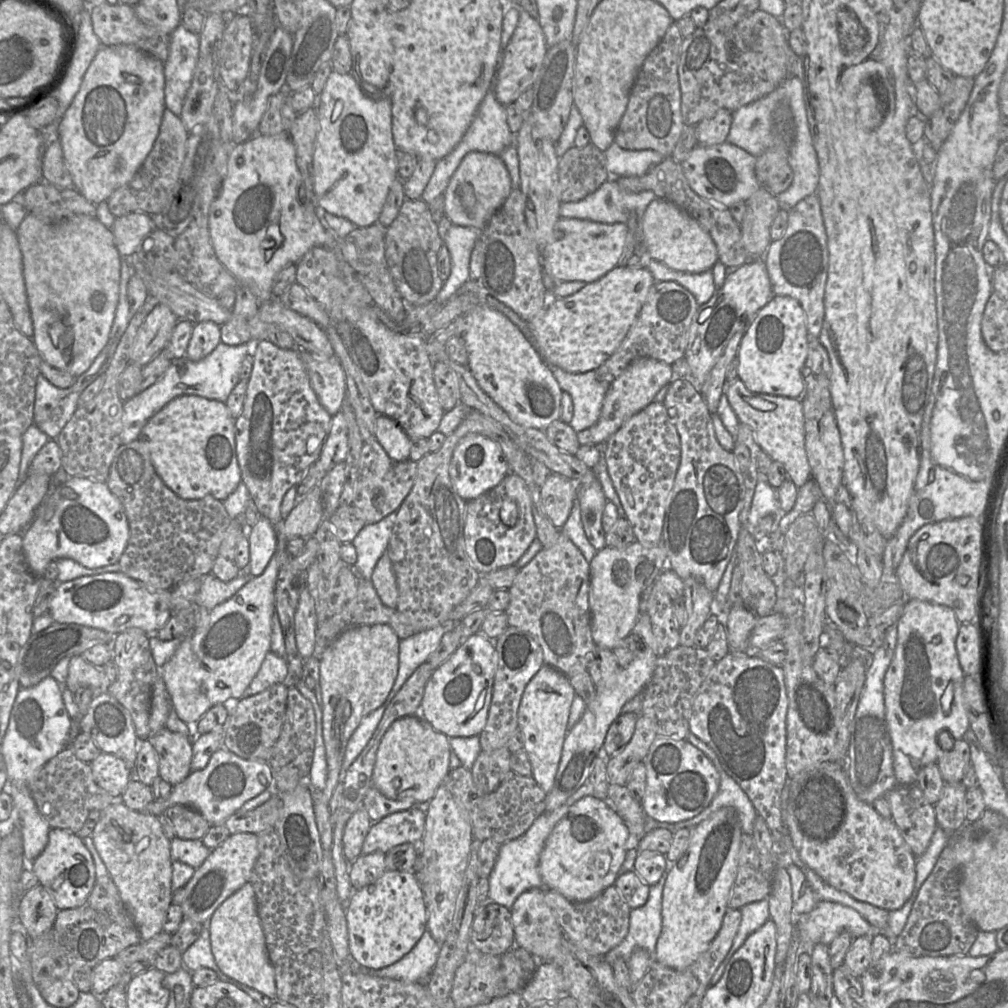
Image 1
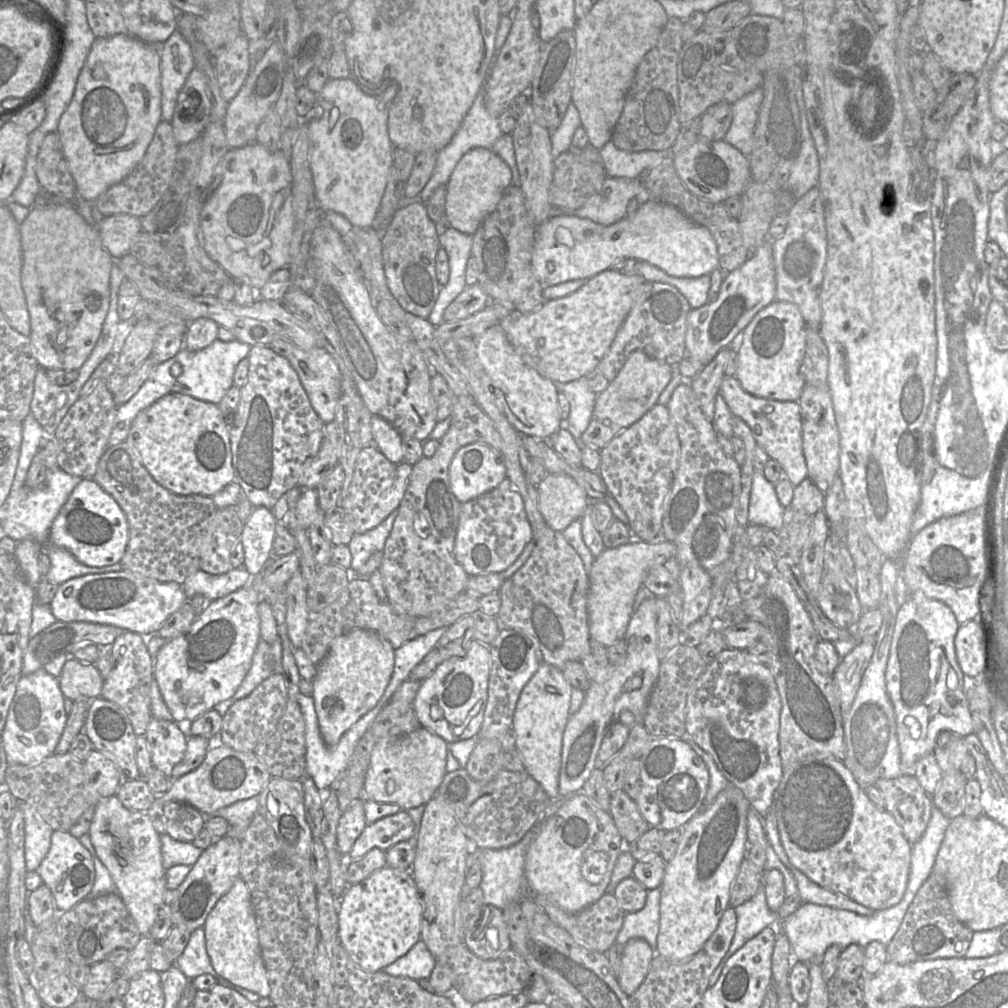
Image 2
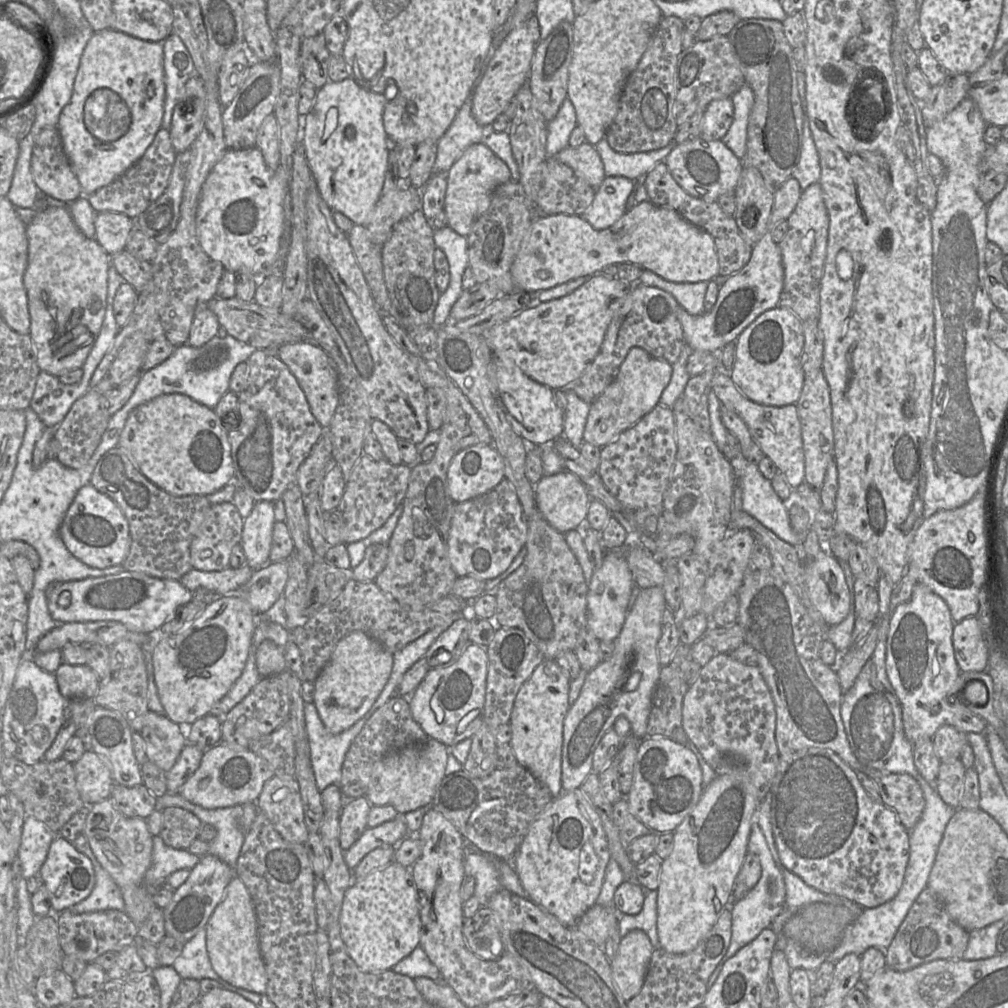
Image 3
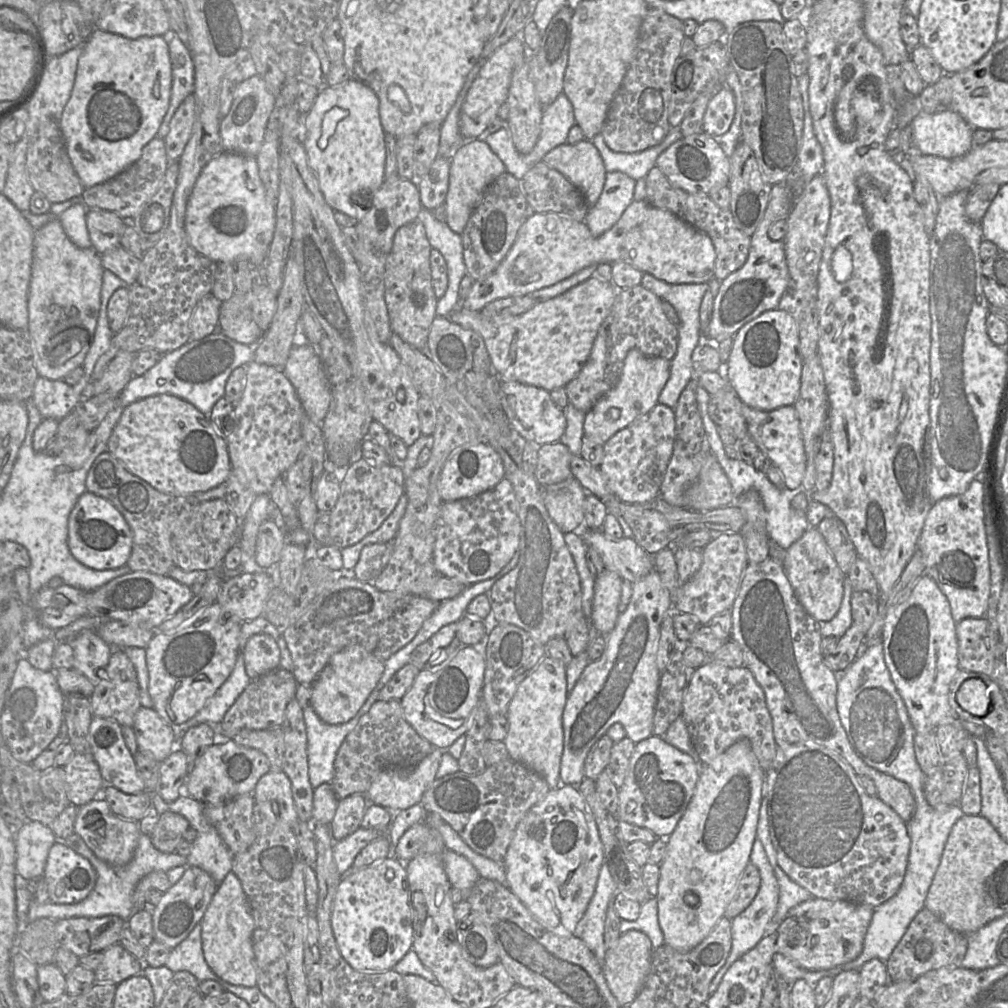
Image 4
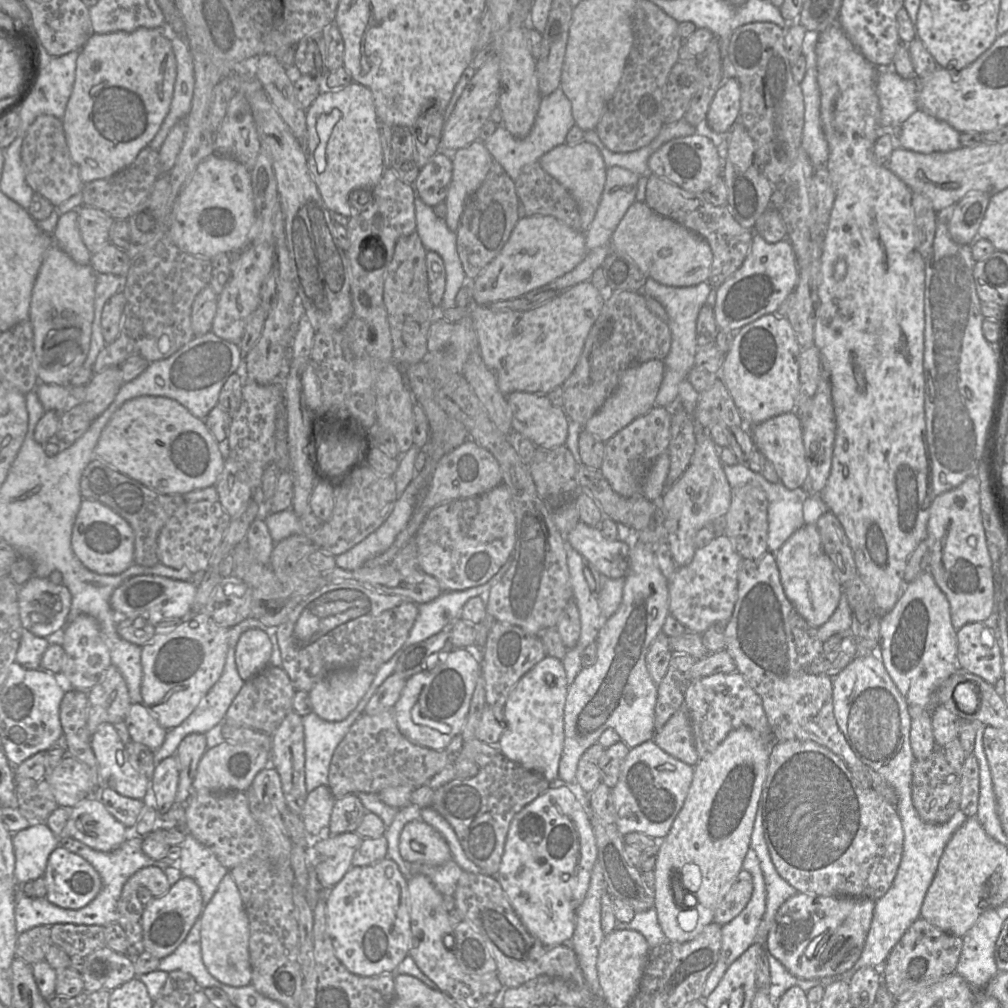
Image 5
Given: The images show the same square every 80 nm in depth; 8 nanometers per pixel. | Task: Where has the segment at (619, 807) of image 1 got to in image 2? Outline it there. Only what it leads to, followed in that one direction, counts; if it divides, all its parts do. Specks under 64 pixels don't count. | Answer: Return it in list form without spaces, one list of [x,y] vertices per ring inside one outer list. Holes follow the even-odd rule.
[[[623,789],[611,794],[610,814],[626,845],[636,841],[650,828],[636,802]]]

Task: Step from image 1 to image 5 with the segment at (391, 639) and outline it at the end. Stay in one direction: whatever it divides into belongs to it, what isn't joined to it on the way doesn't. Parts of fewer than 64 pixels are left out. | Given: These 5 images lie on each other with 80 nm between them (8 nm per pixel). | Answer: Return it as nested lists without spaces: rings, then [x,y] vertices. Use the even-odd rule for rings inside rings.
[[[359,669],[329,673],[309,692],[313,711],[329,722],[346,719],[368,691],[374,675]]]

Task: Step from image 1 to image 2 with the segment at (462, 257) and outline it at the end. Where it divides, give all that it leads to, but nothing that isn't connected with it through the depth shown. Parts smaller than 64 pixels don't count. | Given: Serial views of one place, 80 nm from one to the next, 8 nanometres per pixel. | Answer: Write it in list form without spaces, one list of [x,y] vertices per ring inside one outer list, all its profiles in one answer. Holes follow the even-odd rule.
[[[450,227],[439,237],[439,243],[448,255],[450,275],[448,283],[441,287],[438,299],[428,318],[437,327],[441,325],[446,308],[466,289],[466,266],[471,257],[473,236]]]

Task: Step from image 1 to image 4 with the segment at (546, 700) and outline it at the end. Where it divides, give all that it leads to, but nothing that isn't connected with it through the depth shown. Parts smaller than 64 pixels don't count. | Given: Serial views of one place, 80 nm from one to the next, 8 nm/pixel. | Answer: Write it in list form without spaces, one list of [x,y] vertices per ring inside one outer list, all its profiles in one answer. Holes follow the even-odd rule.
[[[546,656],[518,686],[506,714],[509,730],[503,742],[510,758],[542,776],[550,789],[562,784],[563,712],[567,698],[566,666]]]

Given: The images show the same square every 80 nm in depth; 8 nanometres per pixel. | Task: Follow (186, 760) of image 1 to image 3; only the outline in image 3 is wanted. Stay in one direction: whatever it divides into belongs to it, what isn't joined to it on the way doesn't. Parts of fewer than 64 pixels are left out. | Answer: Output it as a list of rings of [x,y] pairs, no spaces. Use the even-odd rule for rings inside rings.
[[[148,711],[143,720],[140,735],[145,742],[145,752],[149,761],[164,772],[169,771],[187,744],[179,725],[164,714]]]

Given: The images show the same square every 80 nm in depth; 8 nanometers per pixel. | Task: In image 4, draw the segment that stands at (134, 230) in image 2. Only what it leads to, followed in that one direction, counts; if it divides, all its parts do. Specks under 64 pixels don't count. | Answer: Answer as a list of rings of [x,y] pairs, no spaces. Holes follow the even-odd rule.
[[[88,209],[86,222],[92,248],[98,254],[120,246],[127,223],[119,215],[101,209]]]

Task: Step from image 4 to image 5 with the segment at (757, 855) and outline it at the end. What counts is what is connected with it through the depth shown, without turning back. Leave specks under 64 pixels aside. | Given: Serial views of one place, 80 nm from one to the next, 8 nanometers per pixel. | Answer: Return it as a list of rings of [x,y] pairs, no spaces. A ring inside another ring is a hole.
[[[750,847],[742,864],[742,869],[749,872],[753,880],[753,894],[746,907],[733,920],[721,927],[722,942],[719,959],[715,968],[708,975],[702,999],[706,999],[717,987],[729,966],[738,959],[756,940],[757,930],[766,910],[766,887],[760,863],[755,851]]]

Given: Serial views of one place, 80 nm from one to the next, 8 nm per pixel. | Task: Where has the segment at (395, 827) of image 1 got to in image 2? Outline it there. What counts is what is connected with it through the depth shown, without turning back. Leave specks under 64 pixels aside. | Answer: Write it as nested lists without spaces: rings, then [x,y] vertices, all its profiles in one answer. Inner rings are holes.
[[[407,811],[384,817],[375,823],[367,824],[362,834],[354,843],[348,858],[362,858],[370,850],[379,848],[387,851],[392,846],[417,837],[418,827]]]

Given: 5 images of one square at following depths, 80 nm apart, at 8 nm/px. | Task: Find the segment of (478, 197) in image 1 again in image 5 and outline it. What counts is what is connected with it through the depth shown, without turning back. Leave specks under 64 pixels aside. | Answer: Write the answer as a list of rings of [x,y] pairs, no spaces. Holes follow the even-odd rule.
[[[474,141],[450,154],[453,168],[445,204],[446,224],[456,233],[468,198],[482,185],[494,159],[484,144]]]

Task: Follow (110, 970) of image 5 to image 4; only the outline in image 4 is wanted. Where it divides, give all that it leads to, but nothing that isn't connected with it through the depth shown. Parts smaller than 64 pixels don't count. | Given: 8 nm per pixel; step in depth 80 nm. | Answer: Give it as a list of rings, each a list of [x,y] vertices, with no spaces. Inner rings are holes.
[[[120,944],[109,946],[102,953],[102,962],[94,970],[97,983],[118,985],[122,981],[140,974],[144,968],[144,962],[136,959]]]

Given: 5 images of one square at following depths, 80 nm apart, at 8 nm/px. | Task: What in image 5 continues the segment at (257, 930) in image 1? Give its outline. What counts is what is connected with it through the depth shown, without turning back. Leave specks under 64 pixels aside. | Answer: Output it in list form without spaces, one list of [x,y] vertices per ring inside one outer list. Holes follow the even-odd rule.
[[[229,872],[222,878],[214,895],[204,906],[200,921],[201,955],[207,971],[216,980],[229,986],[242,987],[251,984],[249,921],[239,890]]]

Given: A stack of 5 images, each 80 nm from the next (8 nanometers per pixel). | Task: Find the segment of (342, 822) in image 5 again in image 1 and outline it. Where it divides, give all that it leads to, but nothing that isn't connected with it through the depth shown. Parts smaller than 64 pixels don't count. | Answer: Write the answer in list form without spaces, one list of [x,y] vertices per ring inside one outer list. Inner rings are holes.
[[[361,806],[348,820],[343,834],[343,852],[349,862],[362,855],[362,846],[372,821],[366,809]]]

